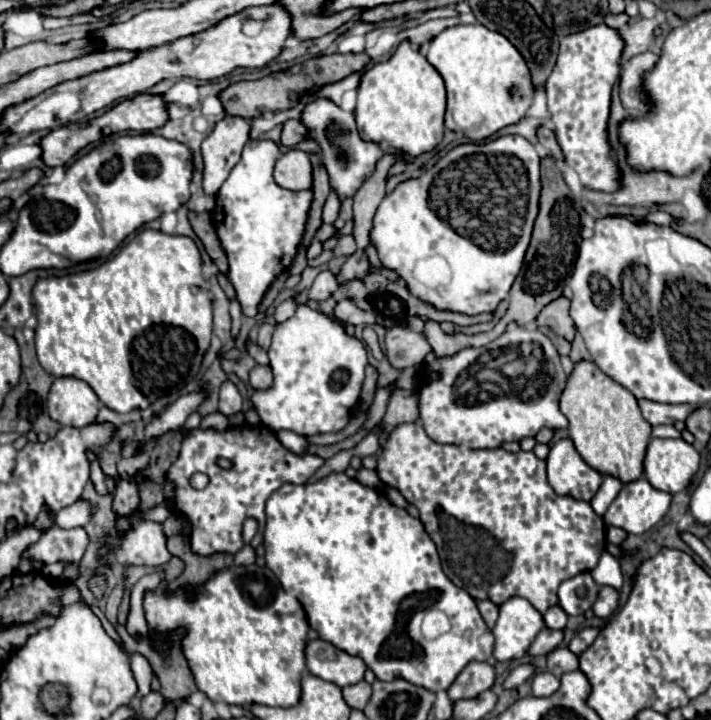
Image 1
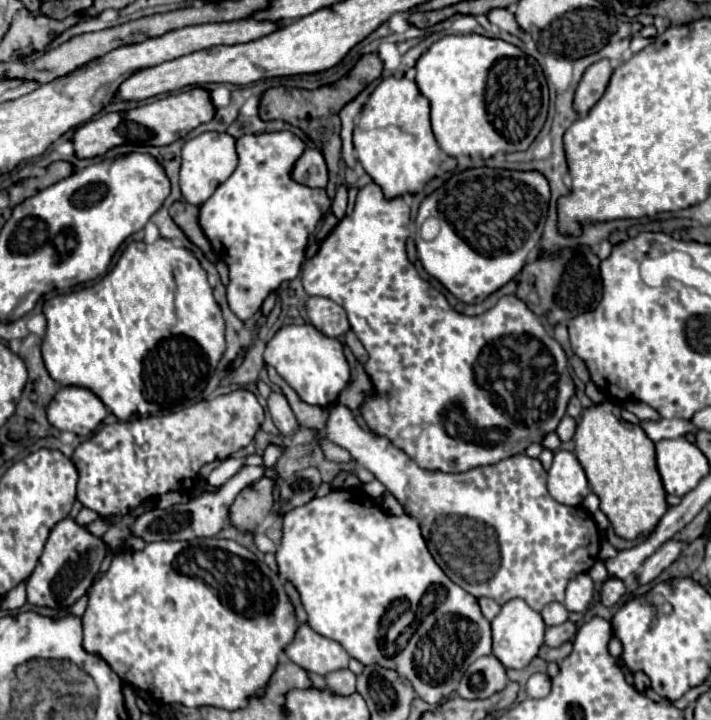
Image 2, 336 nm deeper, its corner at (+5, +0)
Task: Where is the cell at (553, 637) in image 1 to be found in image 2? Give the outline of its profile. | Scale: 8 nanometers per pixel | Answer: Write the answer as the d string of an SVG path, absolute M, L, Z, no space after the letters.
M565 622L565 624L559 624L559 626L551 626L545 630L545 644L547 646L561 646L563 642L567 640L573 640L575 638L575 624L573 622Z

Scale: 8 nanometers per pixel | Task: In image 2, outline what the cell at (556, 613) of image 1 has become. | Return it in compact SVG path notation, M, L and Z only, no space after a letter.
M551 602L551 604L547 604L547 606L541 610L541 616L543 616L543 620L545 620L547 626L557 626L557 624L567 622L569 612L567 612L567 608L565 608L563 604Z

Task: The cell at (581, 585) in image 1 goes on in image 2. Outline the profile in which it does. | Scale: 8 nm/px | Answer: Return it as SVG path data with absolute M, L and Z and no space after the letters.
M579 574L567 584L563 604L569 612L585 612L591 606L593 594L595 594L595 584L589 578L589 574Z

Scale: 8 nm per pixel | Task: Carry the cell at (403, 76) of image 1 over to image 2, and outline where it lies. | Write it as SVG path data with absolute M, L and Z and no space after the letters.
M387 76L371 92L365 102L359 122L353 130L353 144L357 148L357 160L365 172L383 188L387 198L403 196L405 192L423 190L443 160L443 152L431 132L429 102L419 94L415 80L405 76Z

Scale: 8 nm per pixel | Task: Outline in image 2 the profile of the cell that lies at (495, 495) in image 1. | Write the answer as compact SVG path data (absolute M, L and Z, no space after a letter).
M343 404L329 406L327 438L345 448L359 466L373 472L385 490L399 500L403 510L411 518L417 518L435 562L457 586L475 598L487 596L499 606L513 598L523 598L533 610L541 612L545 604L563 602L567 582L581 572L589 572L597 560L601 538L595 520L585 508L567 506L551 498L547 492L547 472L537 458L515 454L493 466L477 466L475 470L467 470L463 474L423 470L415 466L415 462L411 462L403 450L391 446L387 438L379 438L379 434L363 430L355 422L353 412Z

